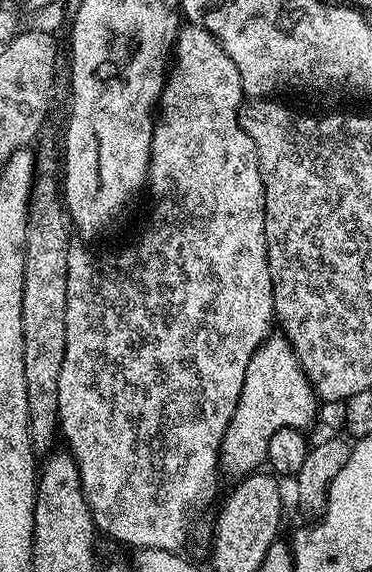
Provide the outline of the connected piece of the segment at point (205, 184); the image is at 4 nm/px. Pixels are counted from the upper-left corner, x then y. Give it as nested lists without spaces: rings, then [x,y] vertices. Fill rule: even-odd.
[[[190,23],[184,24],[179,31],[179,40],[175,42],[173,50],[173,64],[170,66],[167,75],[167,84],[163,86],[163,93],[159,97],[157,106],[157,120],[153,139],[151,140],[151,166],[147,168],[147,175],[150,184],[155,184],[155,193],[159,196],[159,202],[155,205],[155,210],[151,213],[151,222],[143,229],[143,234],[136,239],[135,245],[127,245],[124,249],[119,249],[116,253],[90,253],[83,243],[72,244],[69,251],[69,275],[67,276],[67,306],[65,307],[65,363],[61,363],[61,383],[57,383],[57,403],[59,404],[59,427],[61,437],[67,440],[66,448],[74,457],[81,483],[83,484],[83,494],[87,496],[87,502],[91,508],[92,515],[95,516],[95,523],[100,534],[108,533],[115,541],[120,541],[123,545],[132,545],[132,550],[141,549],[170,549],[172,551],[182,550],[182,545],[187,541],[187,524],[191,521],[191,512],[202,503],[206,497],[211,497],[215,493],[215,484],[219,481],[221,474],[221,450],[223,448],[223,436],[225,435],[229,423],[233,419],[233,413],[237,403],[241,399],[241,387],[245,383],[245,371],[249,367],[249,359],[259,349],[259,344],[267,340],[272,332],[271,325],[275,321],[275,300],[273,299],[273,283],[271,282],[271,272],[269,271],[269,255],[267,254],[267,240],[265,239],[265,193],[263,186],[263,171],[259,166],[259,156],[257,147],[253,139],[239,125],[239,108],[243,106],[245,94],[241,75],[237,71],[237,63],[225,55],[225,47],[209,31],[205,31],[199,25]]]

